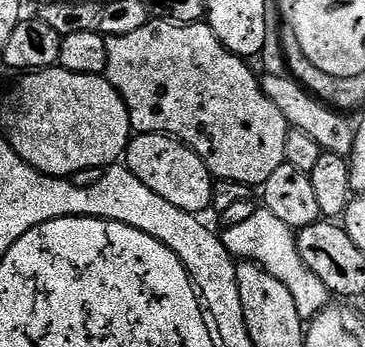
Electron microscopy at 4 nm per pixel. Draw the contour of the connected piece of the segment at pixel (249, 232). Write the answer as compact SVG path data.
M259 206L246 222L240 222L238 226L226 226L222 231L222 242L236 261L252 260L288 288L289 294L293 294L297 314L301 314L303 321L314 320L315 315L327 307L332 299L331 291L327 289L325 282L321 282L321 278L317 278L317 274L313 274L313 270L309 270L309 266L305 266L301 250L297 250L296 229L285 226L281 218L269 214L267 208Z

